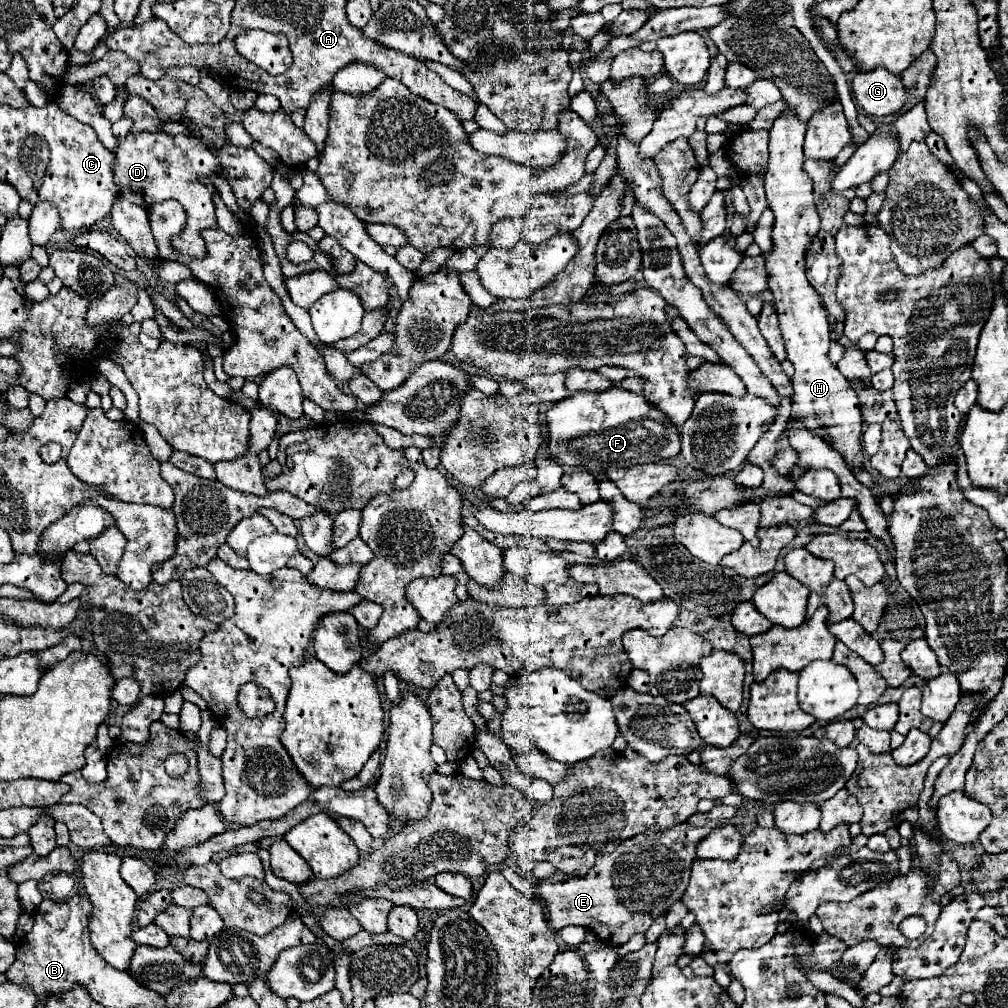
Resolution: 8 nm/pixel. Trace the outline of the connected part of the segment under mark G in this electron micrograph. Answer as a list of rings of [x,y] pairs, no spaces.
[[[878,67],[874,71],[856,73],[852,81],[856,103],[868,115],[890,115],[902,109],[906,91],[898,75]]]

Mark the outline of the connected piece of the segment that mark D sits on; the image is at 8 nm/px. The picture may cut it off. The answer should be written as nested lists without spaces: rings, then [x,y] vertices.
[[[144,131],[144,133],[120,137],[114,175],[120,187],[120,195],[142,207],[148,207],[150,203],[164,199],[180,201],[188,213],[188,223],[184,227],[184,233],[172,239],[172,245],[184,255],[192,255],[192,257],[206,255],[204,251],[206,245],[204,239],[200,237],[200,231],[216,225],[214,205],[212,205],[214,185],[202,185],[198,181],[198,175],[220,175],[220,161],[210,153],[210,149],[204,143],[200,143],[196,137],[168,135],[164,131],[158,133]]]

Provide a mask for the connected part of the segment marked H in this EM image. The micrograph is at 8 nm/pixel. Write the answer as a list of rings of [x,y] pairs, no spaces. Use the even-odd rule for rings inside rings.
[[[786,105],[784,113],[774,121],[770,129],[770,159],[764,177],[764,189],[768,197],[768,207],[774,213],[772,241],[774,249],[766,253],[766,269],[770,275],[770,291],[774,295],[774,307],[780,319],[782,337],[786,343],[786,359],[794,365],[796,373],[792,377],[792,417],[802,419],[806,429],[812,429],[820,437],[830,437],[832,447],[842,453],[848,467],[862,465],[862,415],[860,401],[850,387],[850,381],[828,361],[830,327],[826,319],[826,309],[820,303],[818,293],[806,279],[806,249],[820,229],[820,217],[812,199],[812,179],[804,173],[804,133],[806,125],[800,123],[792,109]]]

